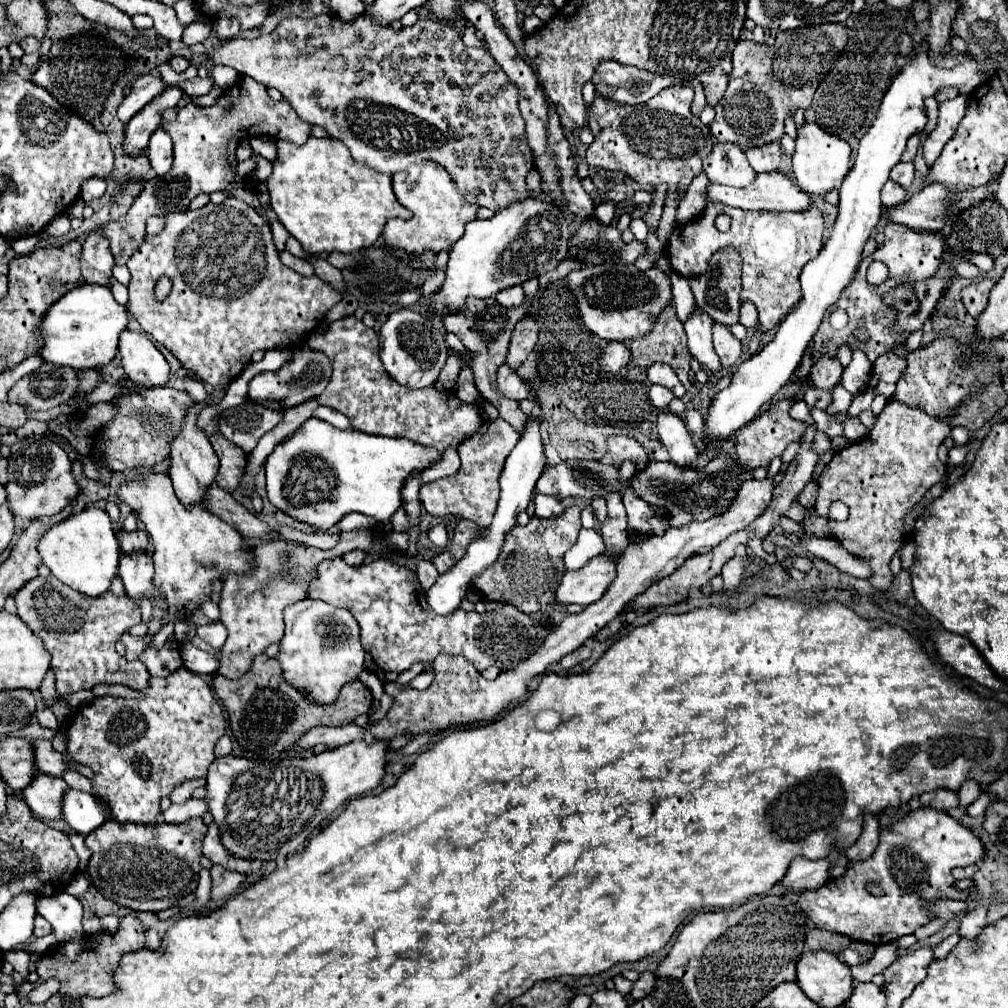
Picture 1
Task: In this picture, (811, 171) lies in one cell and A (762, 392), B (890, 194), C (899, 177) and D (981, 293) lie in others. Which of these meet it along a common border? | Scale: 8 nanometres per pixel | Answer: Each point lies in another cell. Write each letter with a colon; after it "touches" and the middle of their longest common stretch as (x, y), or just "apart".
A: touches (845, 178)
B: apart
C: apart
D: apart

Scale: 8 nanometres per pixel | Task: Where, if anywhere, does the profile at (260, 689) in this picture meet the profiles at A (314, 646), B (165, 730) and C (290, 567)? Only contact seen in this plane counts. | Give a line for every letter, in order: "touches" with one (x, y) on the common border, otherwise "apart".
A: touches (300, 689)
B: touches (220, 704)
C: touches (249, 668)

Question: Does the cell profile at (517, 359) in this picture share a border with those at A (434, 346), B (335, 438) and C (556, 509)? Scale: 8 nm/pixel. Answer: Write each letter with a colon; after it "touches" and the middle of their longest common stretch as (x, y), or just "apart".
A: apart
B: apart
C: apart

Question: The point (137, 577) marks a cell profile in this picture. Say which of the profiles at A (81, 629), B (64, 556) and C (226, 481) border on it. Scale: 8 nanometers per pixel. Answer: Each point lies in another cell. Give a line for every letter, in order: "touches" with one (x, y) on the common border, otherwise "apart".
A: touches (125, 589)
B: touches (118, 564)
C: apart

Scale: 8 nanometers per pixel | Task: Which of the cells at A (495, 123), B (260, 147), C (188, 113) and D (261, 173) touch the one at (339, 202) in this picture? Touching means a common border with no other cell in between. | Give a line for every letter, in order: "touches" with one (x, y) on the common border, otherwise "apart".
A: touches (356, 159)
B: touches (276, 152)
C: touches (294, 141)
D: touches (271, 172)

